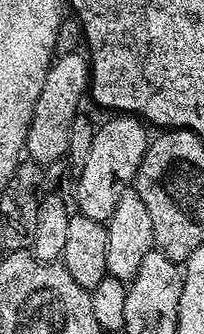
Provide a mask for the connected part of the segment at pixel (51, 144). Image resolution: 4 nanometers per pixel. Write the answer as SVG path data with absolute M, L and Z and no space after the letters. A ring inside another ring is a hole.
M81 51L58 56L51 64L44 78L44 87L40 90L40 98L36 98L36 106L32 114L31 126L25 155L33 163L45 166L54 160L62 160L68 150L68 130L72 130L72 118L80 114L78 108L82 104L82 96L87 95L90 86L90 61Z

